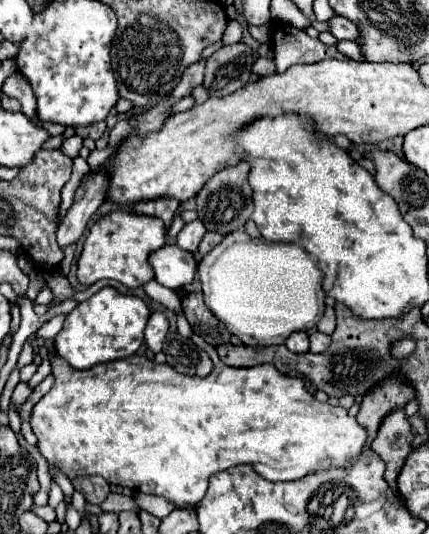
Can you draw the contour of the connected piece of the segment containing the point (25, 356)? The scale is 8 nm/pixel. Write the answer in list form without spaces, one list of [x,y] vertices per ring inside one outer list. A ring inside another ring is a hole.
[[[27,340],[22,348],[22,351],[19,355],[19,359],[17,361],[16,367],[18,369],[22,368],[24,365],[28,365],[33,362],[33,348],[32,342]]]

